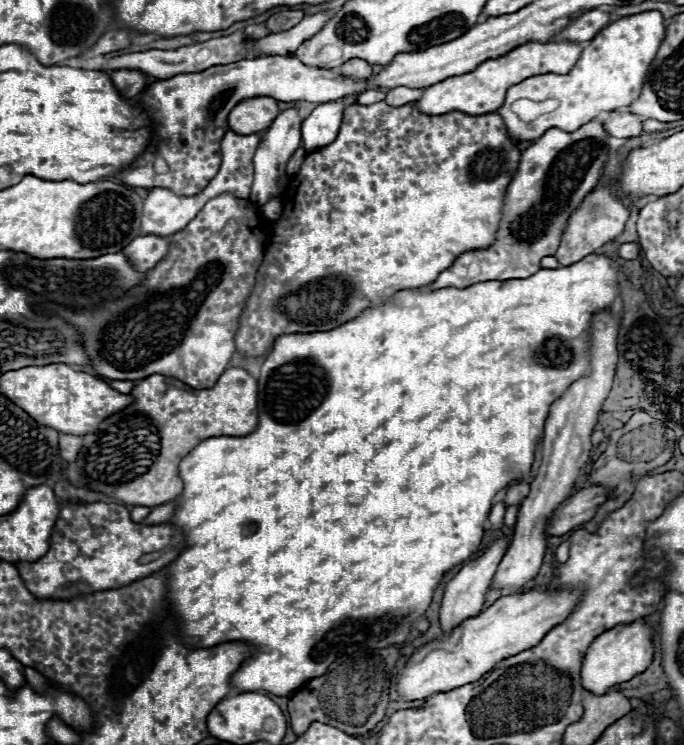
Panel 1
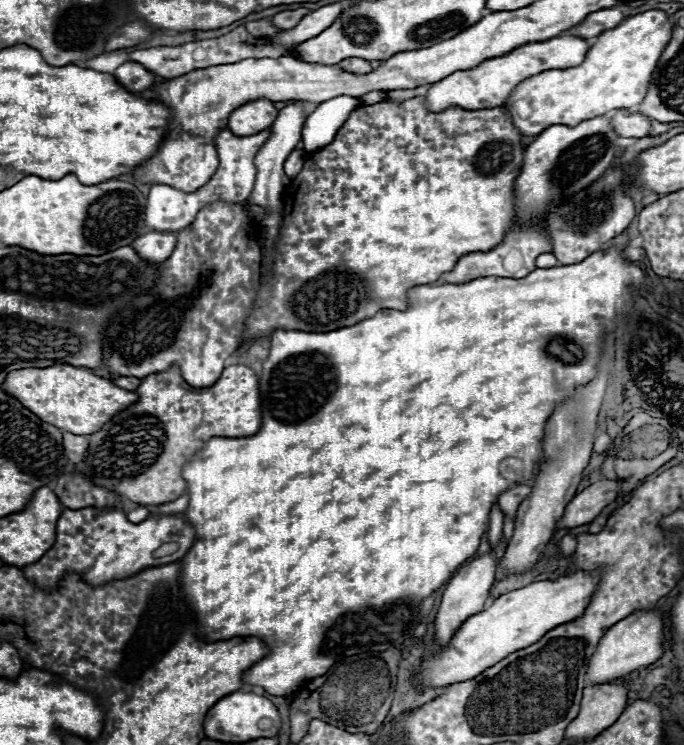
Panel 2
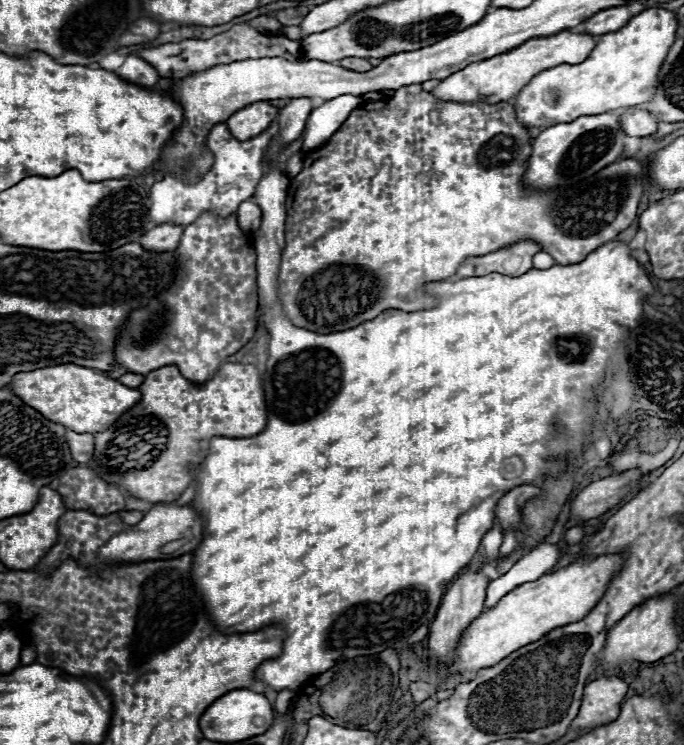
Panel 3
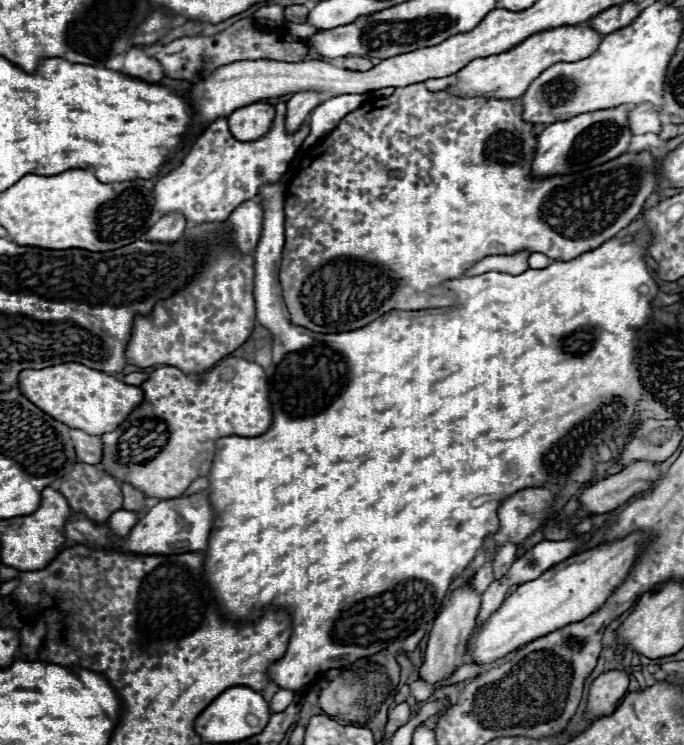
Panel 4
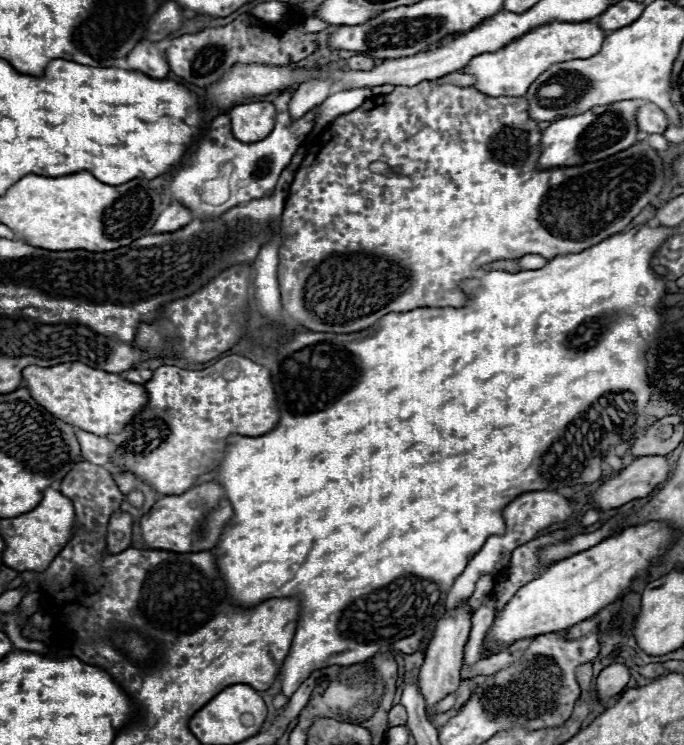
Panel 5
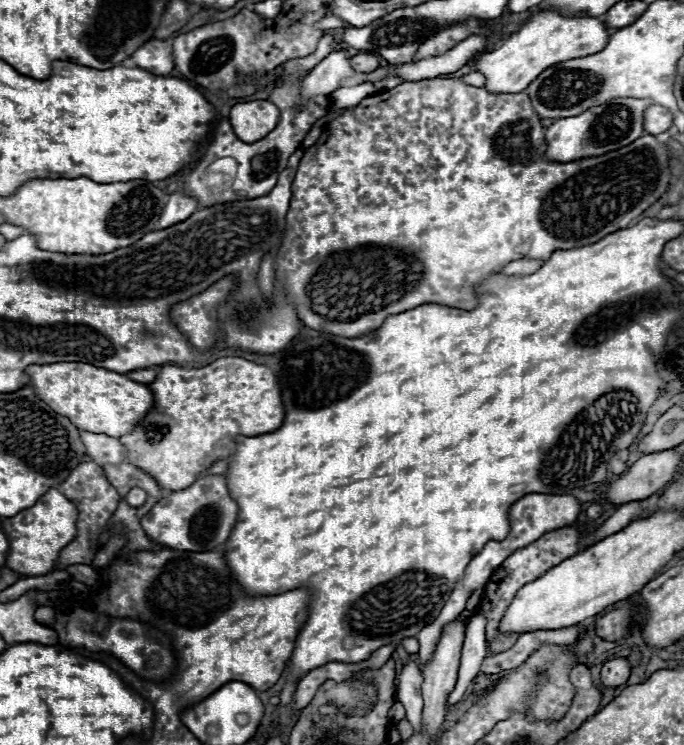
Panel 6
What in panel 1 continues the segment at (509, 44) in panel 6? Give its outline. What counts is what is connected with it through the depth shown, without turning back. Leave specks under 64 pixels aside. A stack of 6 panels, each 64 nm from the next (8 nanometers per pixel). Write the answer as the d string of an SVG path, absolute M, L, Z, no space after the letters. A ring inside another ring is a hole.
M528 42L522 46L516 46L508 54L500 58L490 58L482 64L478 64L476 70L462 74L462 76L450 76L434 86L424 88L424 94L420 100L414 102L414 108L428 116L440 116L444 112L464 112L470 116L482 116L488 112L496 112L500 104L504 102L506 90L512 84L518 84L520 80L526 80L528 76L538 76L540 72L568 72L572 64L576 64L576 56L580 56L580 44L576 42Z

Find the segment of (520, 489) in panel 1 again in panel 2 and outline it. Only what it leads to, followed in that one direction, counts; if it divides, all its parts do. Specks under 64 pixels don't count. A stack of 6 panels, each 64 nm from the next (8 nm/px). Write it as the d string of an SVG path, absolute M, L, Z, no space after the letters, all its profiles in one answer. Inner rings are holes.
M514 486L510 490L506 490L500 498L498 498L498 506L504 514L514 516L516 508L520 506L520 502L530 494L530 486Z

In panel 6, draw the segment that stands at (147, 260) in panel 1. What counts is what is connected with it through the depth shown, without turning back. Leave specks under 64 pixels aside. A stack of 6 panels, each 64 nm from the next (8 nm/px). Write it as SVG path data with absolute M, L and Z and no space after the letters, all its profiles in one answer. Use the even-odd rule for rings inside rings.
M176 192L170 196L166 208L162 210L160 214L160 220L158 220L158 230L160 228L170 228L178 222L184 222L188 216L192 216L192 212L198 208L198 202L188 198L186 194L182 192Z

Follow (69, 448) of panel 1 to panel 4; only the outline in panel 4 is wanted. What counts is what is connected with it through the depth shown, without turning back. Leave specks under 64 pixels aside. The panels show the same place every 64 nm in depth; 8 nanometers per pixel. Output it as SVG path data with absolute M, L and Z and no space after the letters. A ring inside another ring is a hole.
M70 430L70 438L74 442L74 450L80 462L84 464L98 464L102 456L102 444L98 436L90 436L80 430Z

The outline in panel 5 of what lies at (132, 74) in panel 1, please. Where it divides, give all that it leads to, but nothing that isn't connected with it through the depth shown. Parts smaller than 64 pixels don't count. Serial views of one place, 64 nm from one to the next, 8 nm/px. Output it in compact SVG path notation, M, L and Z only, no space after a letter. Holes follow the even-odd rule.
M138 42L132 52L126 56L128 60L128 70L132 72L142 72L150 78L162 80L168 76L168 64L164 60L164 52L156 48L154 42Z

